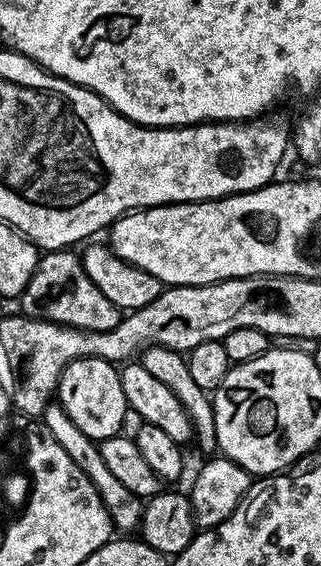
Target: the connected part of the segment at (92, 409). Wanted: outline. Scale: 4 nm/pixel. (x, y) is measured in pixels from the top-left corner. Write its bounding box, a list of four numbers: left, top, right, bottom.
[57,358,129,442]

